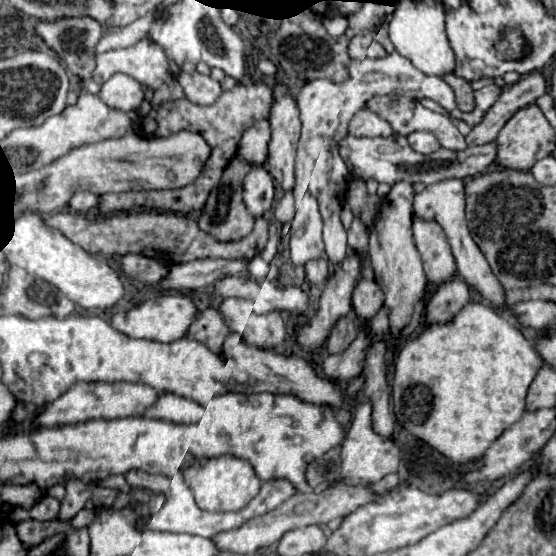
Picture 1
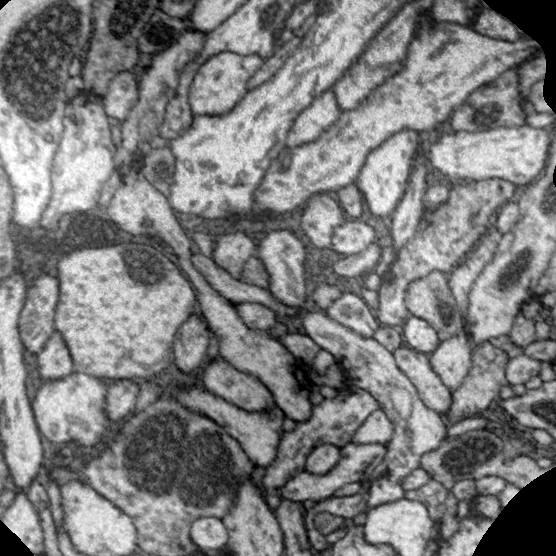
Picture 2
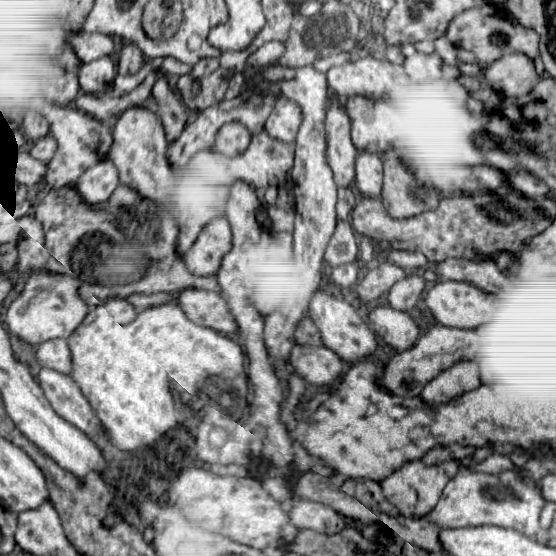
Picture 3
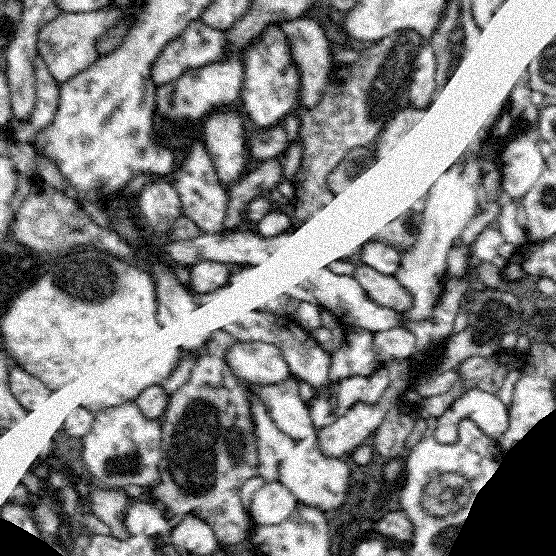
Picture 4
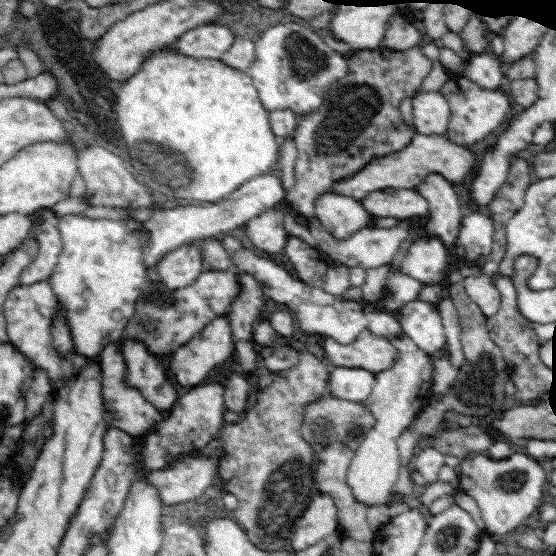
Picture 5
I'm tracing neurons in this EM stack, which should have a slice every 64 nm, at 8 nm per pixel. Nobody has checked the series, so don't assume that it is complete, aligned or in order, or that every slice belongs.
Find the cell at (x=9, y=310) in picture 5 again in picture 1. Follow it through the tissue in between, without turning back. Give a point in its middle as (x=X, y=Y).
(x=225, y=484)

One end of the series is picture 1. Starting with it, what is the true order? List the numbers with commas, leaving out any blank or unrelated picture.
1, 2, 3, 4, 5

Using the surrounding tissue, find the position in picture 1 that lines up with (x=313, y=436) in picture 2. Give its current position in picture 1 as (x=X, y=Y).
(x=412, y=161)

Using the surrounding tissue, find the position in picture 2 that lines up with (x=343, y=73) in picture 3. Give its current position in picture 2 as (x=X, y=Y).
(x=458, y=415)

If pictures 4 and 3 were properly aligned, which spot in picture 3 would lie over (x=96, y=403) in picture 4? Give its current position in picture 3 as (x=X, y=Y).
(x=78, y=341)

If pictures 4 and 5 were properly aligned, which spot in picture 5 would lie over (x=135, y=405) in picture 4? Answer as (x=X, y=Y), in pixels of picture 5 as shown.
(x=274, y=104)

